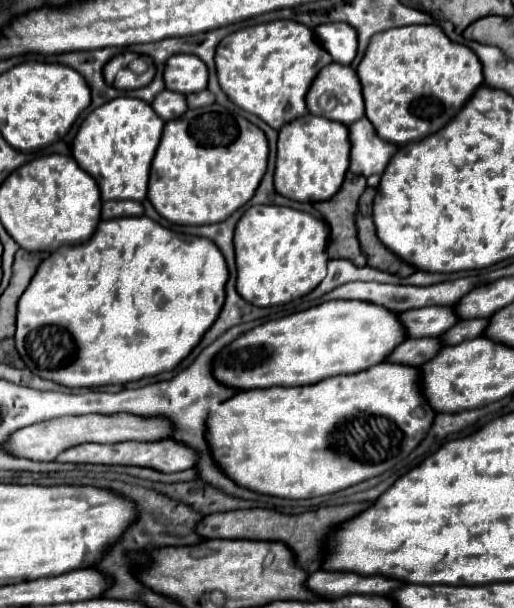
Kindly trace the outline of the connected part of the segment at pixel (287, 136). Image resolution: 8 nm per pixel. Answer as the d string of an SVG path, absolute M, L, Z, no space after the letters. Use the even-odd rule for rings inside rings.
M304 115L286 123L278 131L278 157L274 173L276 191L294 201L328 201L332 195L338 193L348 171L348 145L348 127L338 121L322 119L316 115Z

